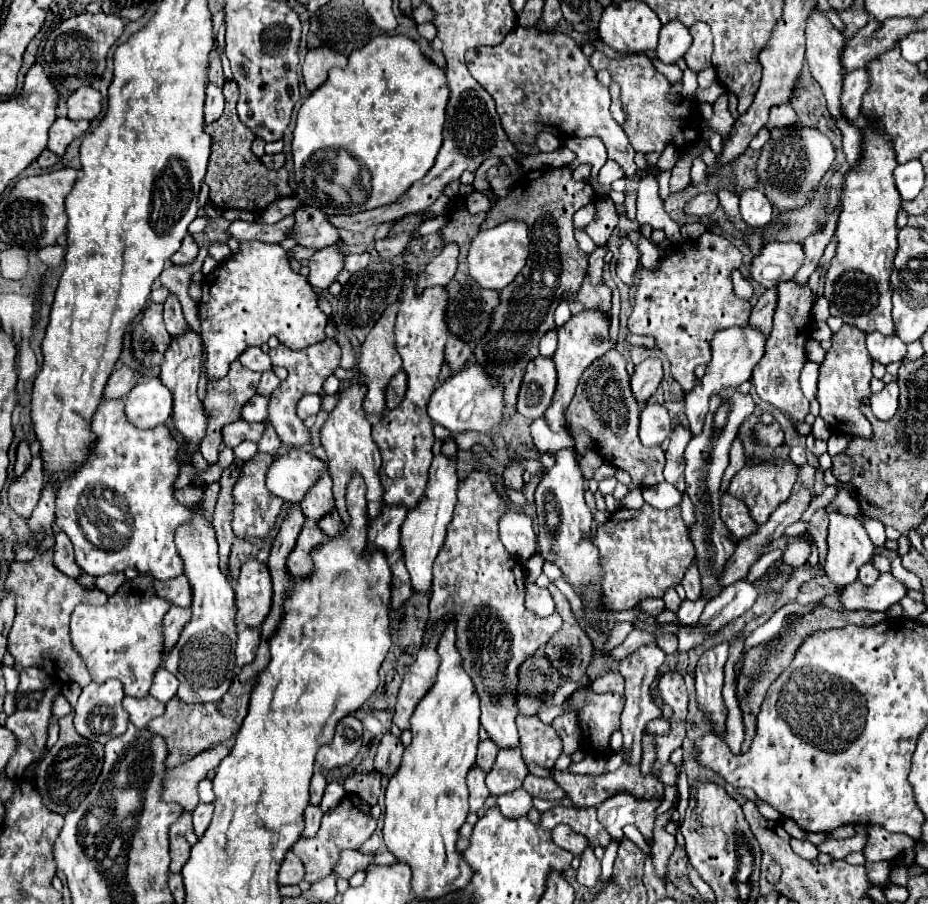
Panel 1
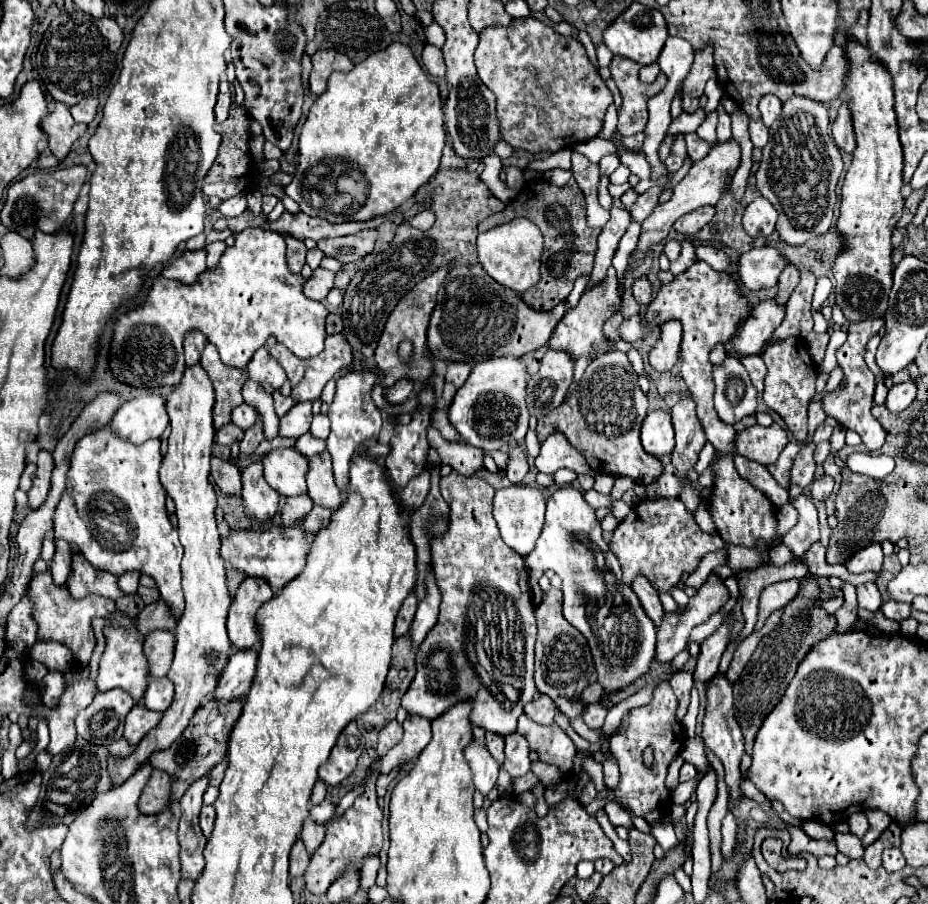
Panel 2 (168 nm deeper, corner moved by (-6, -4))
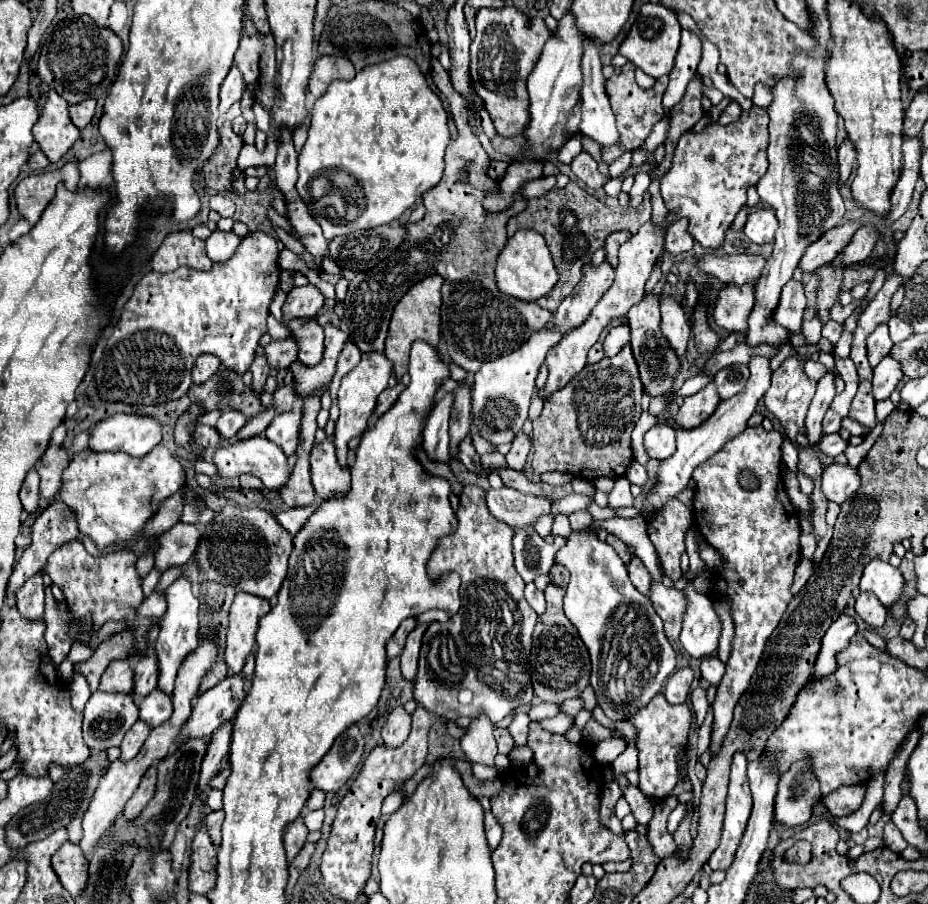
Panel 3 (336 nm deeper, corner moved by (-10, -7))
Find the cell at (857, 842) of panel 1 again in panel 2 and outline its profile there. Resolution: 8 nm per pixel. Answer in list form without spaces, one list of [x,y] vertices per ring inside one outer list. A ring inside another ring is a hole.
[[[877,809],[867,811],[865,815],[867,815],[871,827],[869,827],[869,831],[865,833],[865,837],[863,837],[863,845],[871,845],[871,843],[887,829],[887,825],[891,823],[891,817],[887,817],[887,813],[879,813]]]

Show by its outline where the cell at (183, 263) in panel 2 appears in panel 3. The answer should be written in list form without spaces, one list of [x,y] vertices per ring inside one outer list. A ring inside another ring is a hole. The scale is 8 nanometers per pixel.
[[[191,232],[169,234],[151,260],[151,268],[155,272],[175,272],[181,266],[207,270],[211,264],[213,262],[205,252],[205,242],[191,236]]]

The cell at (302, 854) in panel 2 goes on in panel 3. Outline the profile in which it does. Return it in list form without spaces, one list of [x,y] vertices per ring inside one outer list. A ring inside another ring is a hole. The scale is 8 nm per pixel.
[[[299,816],[299,820],[295,820],[293,824],[289,824],[289,828],[285,832],[285,850],[287,850],[289,862],[299,854],[299,850],[307,842],[307,834],[309,834],[309,830],[303,824],[303,816]]]

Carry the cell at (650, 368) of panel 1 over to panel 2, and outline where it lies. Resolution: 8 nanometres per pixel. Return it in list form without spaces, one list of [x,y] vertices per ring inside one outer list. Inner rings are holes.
[[[671,319],[661,327],[661,335],[655,343],[655,347],[649,353],[649,363],[657,371],[669,371],[679,359],[679,345],[681,345],[681,323]]]

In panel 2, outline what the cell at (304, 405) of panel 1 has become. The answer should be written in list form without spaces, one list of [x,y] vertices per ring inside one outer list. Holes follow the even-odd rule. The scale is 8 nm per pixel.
[[[303,401],[297,403],[289,409],[289,413],[279,419],[279,437],[287,437],[287,439],[297,439],[299,435],[309,431],[311,425],[311,401]]]

